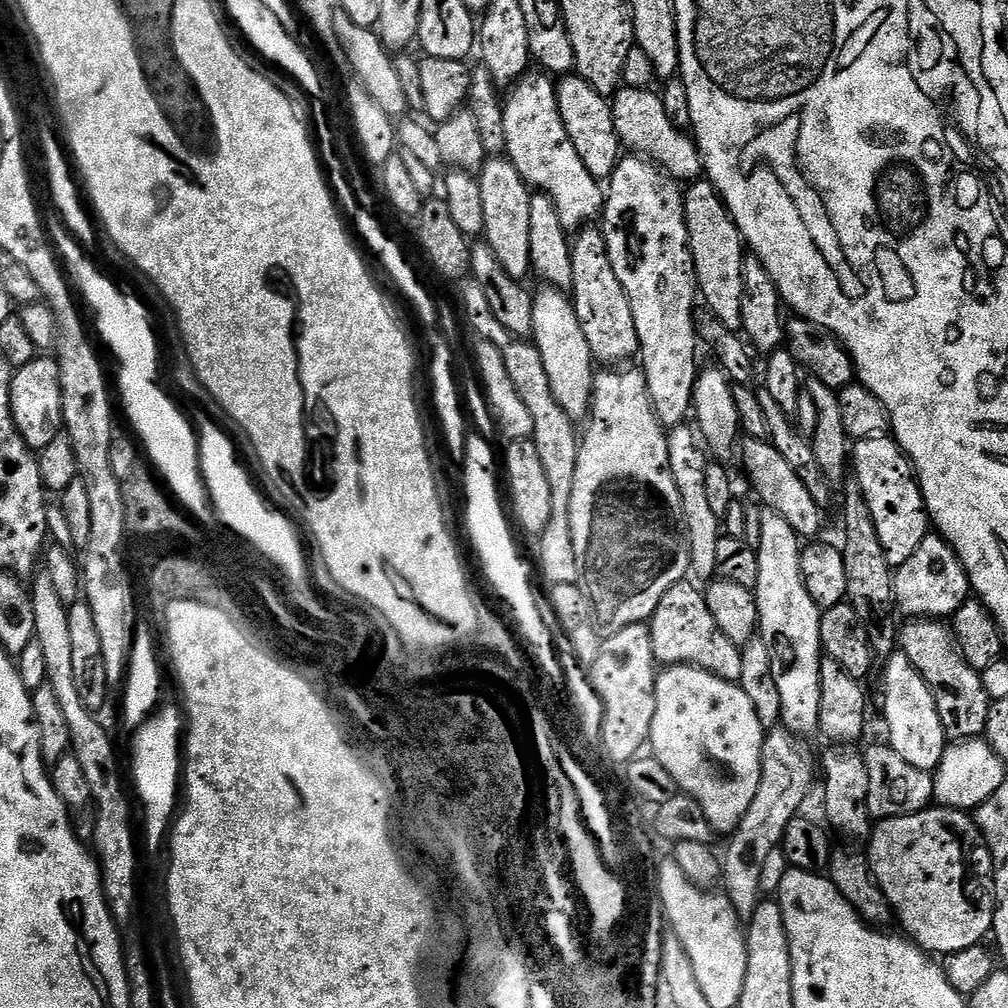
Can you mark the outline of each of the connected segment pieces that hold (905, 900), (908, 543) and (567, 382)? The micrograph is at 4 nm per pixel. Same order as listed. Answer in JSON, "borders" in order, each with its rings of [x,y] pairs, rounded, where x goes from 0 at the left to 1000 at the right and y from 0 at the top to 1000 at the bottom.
{"borders":[[[[922,800],[918,802],[917,805],[908,806],[902,810],[892,810],[891,812],[872,814],[872,816],[866,820],[865,828],[859,837],[859,840],[861,840],[859,852],[865,861],[865,870],[871,875],[871,879],[875,883],[878,893],[881,894],[881,898],[884,899],[886,903],[888,912],[890,914],[893,912],[893,917],[897,920],[897,922],[895,922],[896,928],[904,933],[905,936],[910,937],[915,943],[922,946],[928,946],[933,950],[946,946],[950,942],[958,942],[967,937],[976,937],[978,933],[976,928],[981,928],[981,926],[984,925],[985,902],[981,900],[981,898],[968,897],[967,891],[960,886],[959,875],[956,874],[960,869],[960,857],[956,854],[956,837],[952,834],[952,828],[954,828],[955,825],[960,825],[962,823],[964,825],[965,821],[965,811],[961,809],[959,805],[934,800]]],[[[884,432],[871,435],[859,435],[848,438],[843,444],[843,468],[849,474],[854,489],[863,504],[863,514],[867,514],[867,526],[871,526],[871,538],[875,538],[875,546],[879,550],[879,558],[886,565],[893,563],[907,546],[923,531],[923,513],[917,504],[917,491],[913,489],[913,481],[909,469],[893,441]]],[[[547,284],[537,285],[537,290],[534,289],[529,293],[528,300],[530,302],[530,327],[527,331],[527,336],[530,338],[534,351],[538,351],[538,359],[542,363],[542,372],[546,375],[546,387],[550,387],[550,395],[554,395],[554,403],[558,403],[558,407],[563,411],[564,417],[568,419],[575,419],[583,412],[583,406],[587,404],[587,375],[589,372],[589,358],[587,355],[587,348],[585,347],[585,339],[581,339],[581,331],[577,331],[577,323],[573,319],[573,312],[571,311],[571,304],[566,297],[557,287]]]]}

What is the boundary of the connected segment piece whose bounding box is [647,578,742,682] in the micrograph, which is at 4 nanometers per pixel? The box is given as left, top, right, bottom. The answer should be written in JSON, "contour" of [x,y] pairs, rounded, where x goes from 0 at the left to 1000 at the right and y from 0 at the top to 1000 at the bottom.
{"contour":[[[683,573],[665,581],[665,585],[657,589],[657,597],[653,597],[646,615],[642,616],[652,660],[686,659],[688,663],[699,663],[717,675],[733,677],[736,673],[735,640],[724,637],[724,633],[716,629],[712,617],[708,617],[708,609],[704,609],[704,601],[700,601],[697,586],[689,581]]]}

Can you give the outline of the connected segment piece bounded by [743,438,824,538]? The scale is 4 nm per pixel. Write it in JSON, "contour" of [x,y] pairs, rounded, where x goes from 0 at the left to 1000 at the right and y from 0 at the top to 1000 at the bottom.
{"contour":[[[739,436],[738,440],[738,464],[746,475],[746,484],[750,487],[752,495],[758,499],[757,503],[764,508],[776,510],[780,518],[790,527],[795,534],[810,534],[813,523],[817,520],[815,501],[804,494],[804,486],[800,486],[796,474],[788,470],[787,464],[780,459],[780,454],[768,446],[768,442],[757,437]]]}

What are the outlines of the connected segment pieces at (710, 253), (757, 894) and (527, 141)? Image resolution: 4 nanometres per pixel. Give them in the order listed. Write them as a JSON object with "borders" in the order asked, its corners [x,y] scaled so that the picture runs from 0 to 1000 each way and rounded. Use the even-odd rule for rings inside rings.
{"borders":[[[[701,177],[684,182],[682,187],[678,191],[679,219],[690,265],[690,285],[697,301],[698,298],[702,301],[701,309],[713,315],[725,329],[733,330],[736,326],[736,264],[740,253],[738,235],[726,219],[710,186]]],[[[777,720],[767,721],[759,729],[752,788],[748,788],[744,804],[740,804],[729,825],[721,830],[722,838],[716,844],[716,885],[738,915],[746,909],[746,904],[756,892],[753,875],[757,852],[775,840],[780,819],[791,813],[793,806],[790,805],[797,800],[806,782],[806,774],[802,771],[802,746],[794,738],[797,737]]],[[[528,69],[515,76],[507,84],[508,92],[500,99],[500,128],[502,129],[502,145],[500,146],[503,158],[514,169],[514,173],[524,183],[525,188],[545,194],[550,200],[550,208],[554,208],[554,217],[561,228],[574,228],[586,223],[587,218],[596,213],[599,205],[600,188],[596,180],[591,179],[577,165],[577,157],[573,157],[573,149],[569,149],[569,141],[565,141],[565,133],[562,133],[562,125],[558,121],[558,113],[554,109],[552,100],[552,83],[543,74]]]]}

